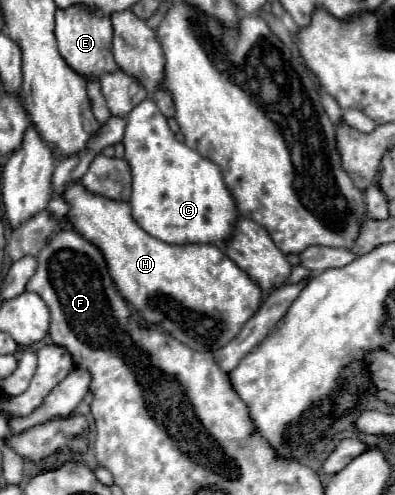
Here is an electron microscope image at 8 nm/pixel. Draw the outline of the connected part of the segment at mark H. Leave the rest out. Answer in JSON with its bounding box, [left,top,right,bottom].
[61,182,261,350]

